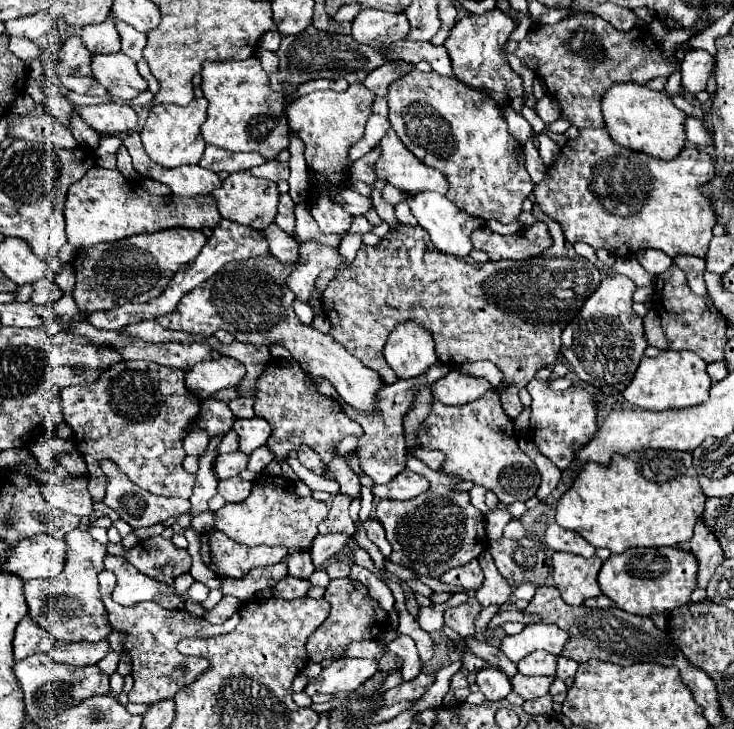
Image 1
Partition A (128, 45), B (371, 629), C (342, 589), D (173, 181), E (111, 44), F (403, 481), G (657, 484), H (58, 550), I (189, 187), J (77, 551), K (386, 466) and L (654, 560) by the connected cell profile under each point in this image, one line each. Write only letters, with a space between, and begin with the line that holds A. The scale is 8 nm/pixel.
A
B C
D I
E
F
G
H
J
K
L

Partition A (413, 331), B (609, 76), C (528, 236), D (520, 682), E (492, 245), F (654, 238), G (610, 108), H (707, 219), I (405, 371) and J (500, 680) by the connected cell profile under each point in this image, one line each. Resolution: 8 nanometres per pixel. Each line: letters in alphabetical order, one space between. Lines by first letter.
A I
B
C E
D
F H
G
J

